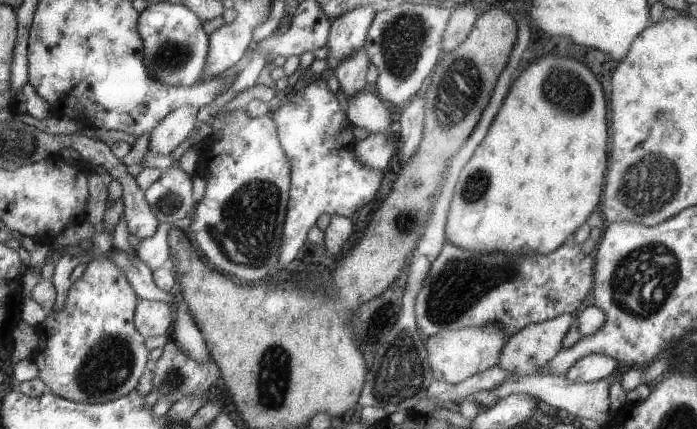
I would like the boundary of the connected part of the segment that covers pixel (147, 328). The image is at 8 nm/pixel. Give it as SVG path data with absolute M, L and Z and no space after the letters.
M139 299L135 310L135 325L144 338L154 338L168 332L172 326L172 310L170 305L162 301Z

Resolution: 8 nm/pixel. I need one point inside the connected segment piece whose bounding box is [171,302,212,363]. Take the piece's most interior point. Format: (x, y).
(186, 332)

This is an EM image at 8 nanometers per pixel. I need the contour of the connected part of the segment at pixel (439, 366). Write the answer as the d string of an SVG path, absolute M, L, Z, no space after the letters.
M498 325L482 327L464 327L441 330L439 333L426 337L428 360L436 381L446 381L453 385L466 381L473 374L484 372L499 364L499 356L508 338L504 328Z

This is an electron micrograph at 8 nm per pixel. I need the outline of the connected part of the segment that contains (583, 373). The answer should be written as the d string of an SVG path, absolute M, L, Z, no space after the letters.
M592 353L576 361L564 374L564 378L571 383L593 383L612 375L620 366L612 357Z

